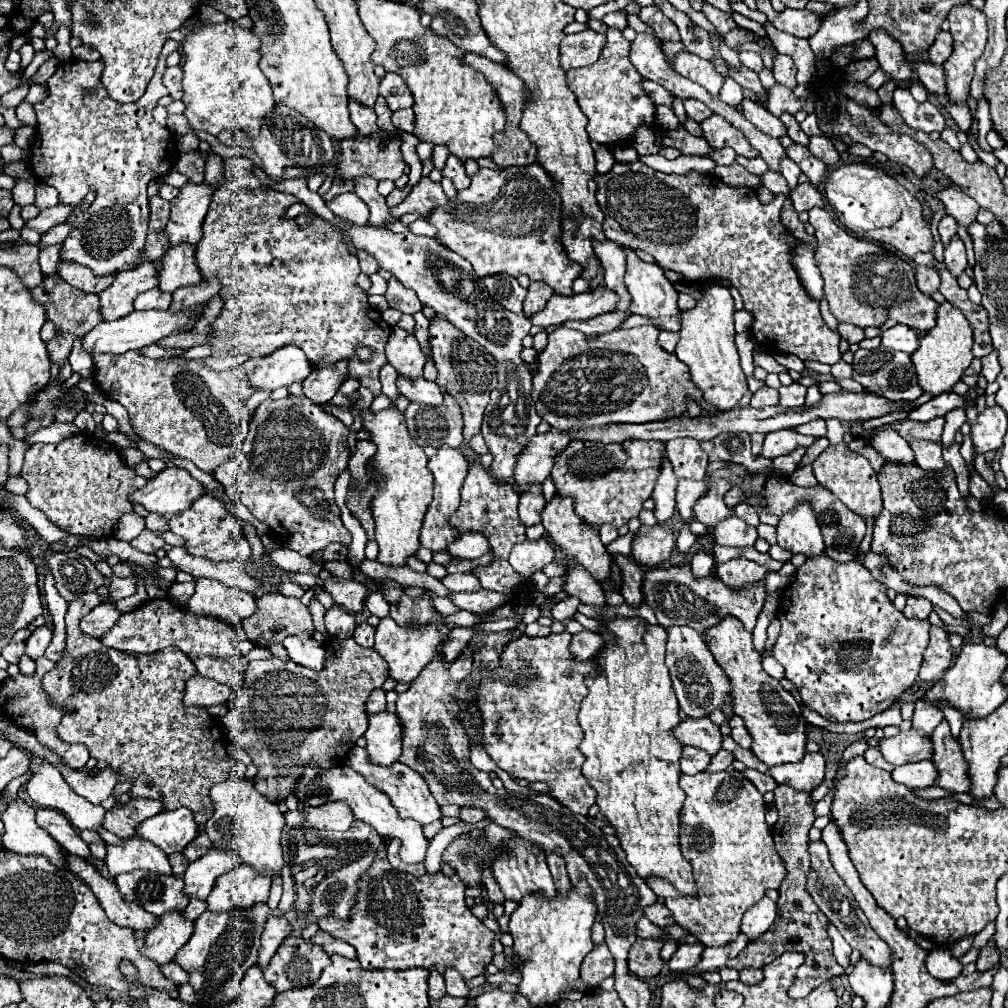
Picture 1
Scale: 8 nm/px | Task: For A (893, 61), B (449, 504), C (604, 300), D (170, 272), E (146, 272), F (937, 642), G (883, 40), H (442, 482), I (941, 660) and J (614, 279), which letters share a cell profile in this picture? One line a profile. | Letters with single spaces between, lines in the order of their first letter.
A G
B H
C
D
E
F I
J

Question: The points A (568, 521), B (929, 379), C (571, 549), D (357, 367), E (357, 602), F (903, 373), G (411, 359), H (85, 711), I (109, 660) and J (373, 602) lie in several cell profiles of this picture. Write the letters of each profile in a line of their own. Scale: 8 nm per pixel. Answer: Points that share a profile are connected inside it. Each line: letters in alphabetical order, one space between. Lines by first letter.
A C
B
D
E
F
G
H I
J

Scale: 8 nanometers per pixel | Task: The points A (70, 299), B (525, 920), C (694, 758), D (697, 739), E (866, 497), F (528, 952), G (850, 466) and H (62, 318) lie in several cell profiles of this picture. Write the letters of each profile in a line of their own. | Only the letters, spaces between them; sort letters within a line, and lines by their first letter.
A H
B F
C
D
E G

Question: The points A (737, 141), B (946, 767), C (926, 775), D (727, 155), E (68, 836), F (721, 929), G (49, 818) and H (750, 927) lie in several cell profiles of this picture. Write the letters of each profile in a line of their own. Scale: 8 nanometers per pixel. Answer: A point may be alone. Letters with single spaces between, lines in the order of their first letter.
A
B
C
D
E G
F
H

